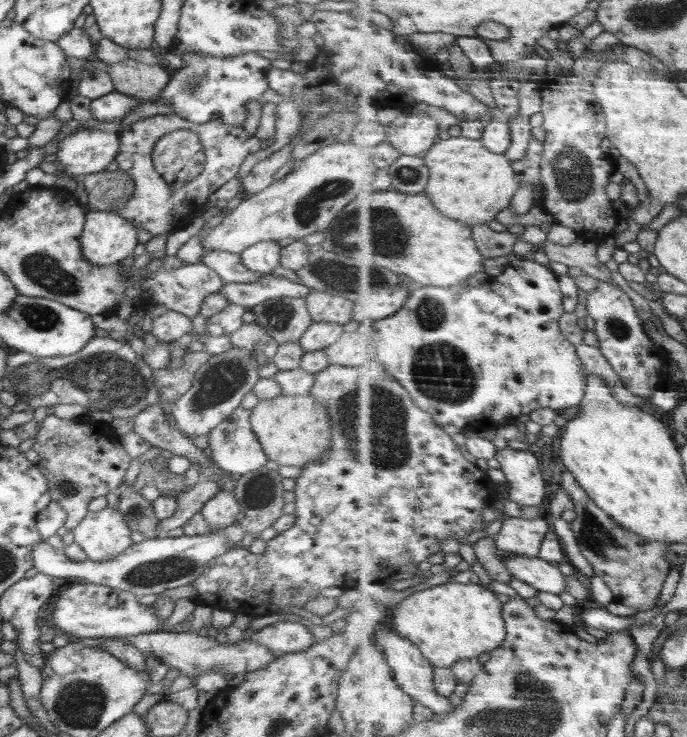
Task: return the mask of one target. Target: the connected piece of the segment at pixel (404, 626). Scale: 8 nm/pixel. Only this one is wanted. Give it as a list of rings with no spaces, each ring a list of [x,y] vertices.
[[[448,582],[412,594],[389,615],[387,622],[405,638],[418,642],[434,666],[453,667],[466,658],[492,654],[504,645],[509,637],[504,610],[504,602],[490,588]]]

